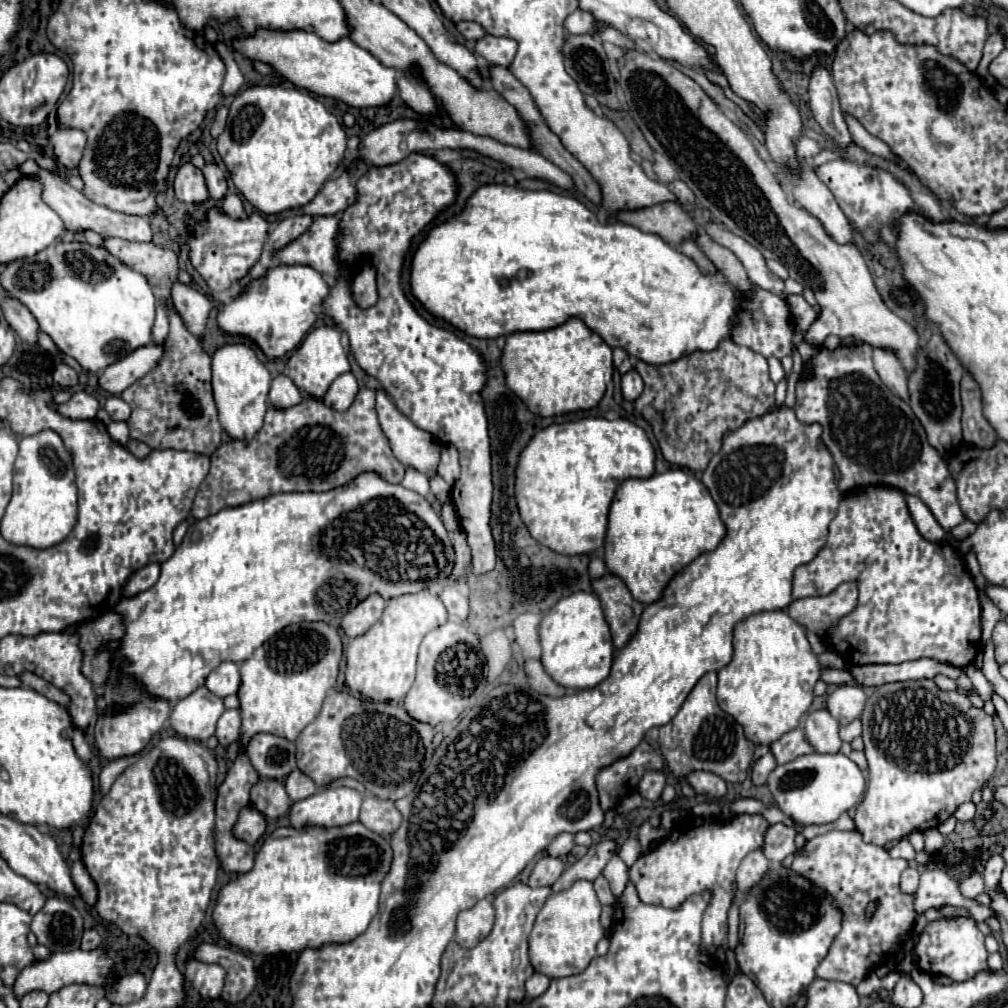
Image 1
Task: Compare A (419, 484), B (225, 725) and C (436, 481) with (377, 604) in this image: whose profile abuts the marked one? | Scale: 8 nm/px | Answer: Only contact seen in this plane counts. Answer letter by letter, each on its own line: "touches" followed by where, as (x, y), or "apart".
A: apart
B: apart
C: apart

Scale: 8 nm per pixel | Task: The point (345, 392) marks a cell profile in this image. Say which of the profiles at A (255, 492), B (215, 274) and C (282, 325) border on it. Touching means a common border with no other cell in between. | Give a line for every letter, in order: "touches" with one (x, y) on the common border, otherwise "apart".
A: touches (339, 410)
B: apart
C: apart

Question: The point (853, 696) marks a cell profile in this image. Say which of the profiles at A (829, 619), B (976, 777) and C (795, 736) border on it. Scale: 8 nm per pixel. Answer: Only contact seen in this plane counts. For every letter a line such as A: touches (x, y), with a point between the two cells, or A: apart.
A: apart
B: touches (864, 705)
C: apart

